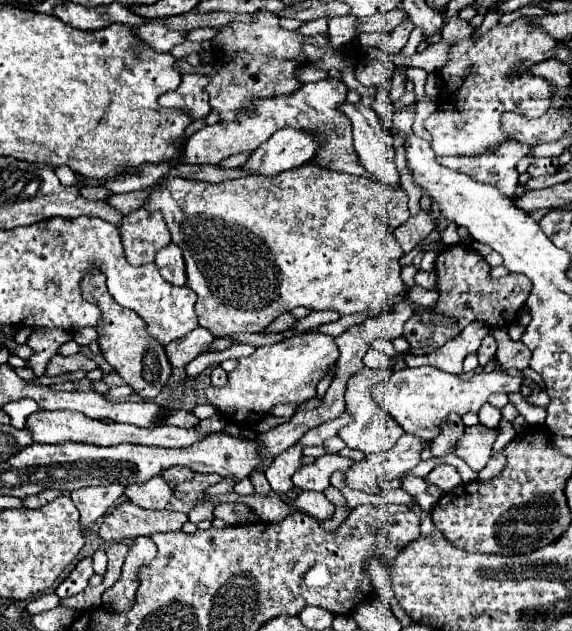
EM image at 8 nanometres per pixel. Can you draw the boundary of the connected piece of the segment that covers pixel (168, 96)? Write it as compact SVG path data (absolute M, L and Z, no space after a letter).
M184 74L182 82L176 90L166 92L158 98L158 104L162 108L178 108L192 116L192 120L206 118L210 112L208 94L204 92L204 86L208 84L206 76L198 74Z

